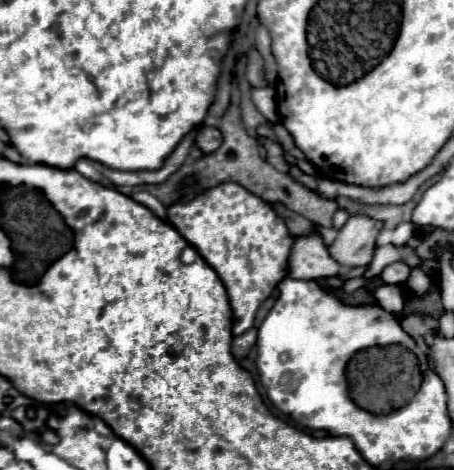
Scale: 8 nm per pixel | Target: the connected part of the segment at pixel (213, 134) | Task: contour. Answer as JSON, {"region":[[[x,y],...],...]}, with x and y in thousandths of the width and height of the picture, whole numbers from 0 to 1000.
{"region":[[[445,268],[436,277],[436,289],[432,289],[432,311],[449,323],[449,328],[467,328],[485,315],[489,306],[489,285],[480,272],[471,268]]]}

